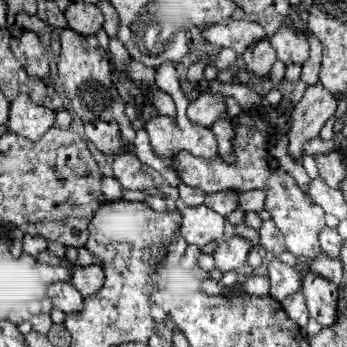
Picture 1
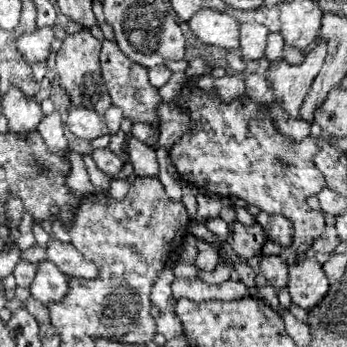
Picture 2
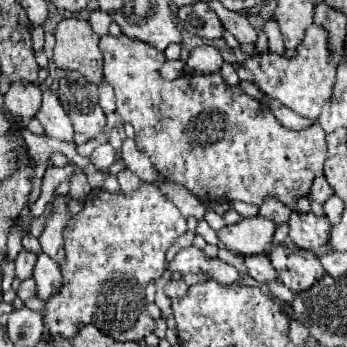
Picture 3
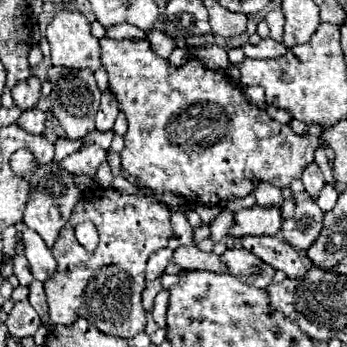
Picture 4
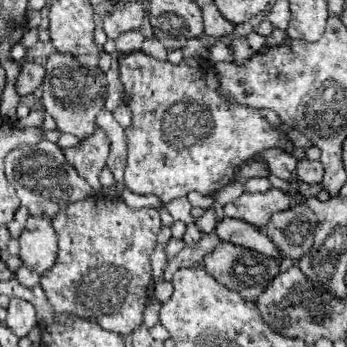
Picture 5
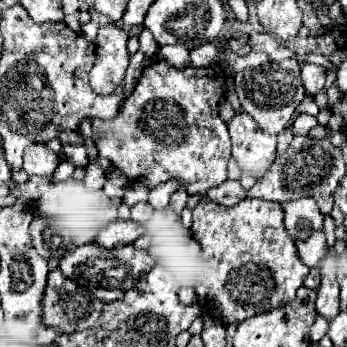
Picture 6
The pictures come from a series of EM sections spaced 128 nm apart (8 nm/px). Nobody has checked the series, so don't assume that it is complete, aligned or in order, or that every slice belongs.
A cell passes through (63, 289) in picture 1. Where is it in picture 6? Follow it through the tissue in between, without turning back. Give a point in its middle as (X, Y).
(302, 220)

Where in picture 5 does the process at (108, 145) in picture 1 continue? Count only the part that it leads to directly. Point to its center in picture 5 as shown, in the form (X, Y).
(74, 96)

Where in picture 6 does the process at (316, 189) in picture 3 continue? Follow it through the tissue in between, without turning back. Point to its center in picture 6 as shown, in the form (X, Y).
(38, 161)

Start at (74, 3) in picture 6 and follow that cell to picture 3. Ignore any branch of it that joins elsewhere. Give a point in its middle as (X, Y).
(276, 43)

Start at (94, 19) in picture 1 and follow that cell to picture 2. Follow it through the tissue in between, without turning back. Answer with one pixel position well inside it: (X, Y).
(78, 9)

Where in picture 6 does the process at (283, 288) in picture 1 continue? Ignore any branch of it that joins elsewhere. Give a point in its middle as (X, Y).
(107, 274)

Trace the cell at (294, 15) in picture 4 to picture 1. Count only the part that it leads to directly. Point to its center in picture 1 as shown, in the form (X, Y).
(293, 46)

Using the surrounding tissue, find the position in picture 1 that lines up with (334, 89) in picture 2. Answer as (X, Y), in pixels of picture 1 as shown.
(335, 87)

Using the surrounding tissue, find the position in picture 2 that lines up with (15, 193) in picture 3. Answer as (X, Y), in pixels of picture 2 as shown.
(10, 189)

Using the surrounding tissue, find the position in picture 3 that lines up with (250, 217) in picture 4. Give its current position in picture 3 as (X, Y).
(250, 215)

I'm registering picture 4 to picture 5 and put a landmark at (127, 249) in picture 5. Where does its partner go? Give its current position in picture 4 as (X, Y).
(124, 247)

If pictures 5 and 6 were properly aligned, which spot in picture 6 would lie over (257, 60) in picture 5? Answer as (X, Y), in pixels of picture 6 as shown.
(89, 56)

